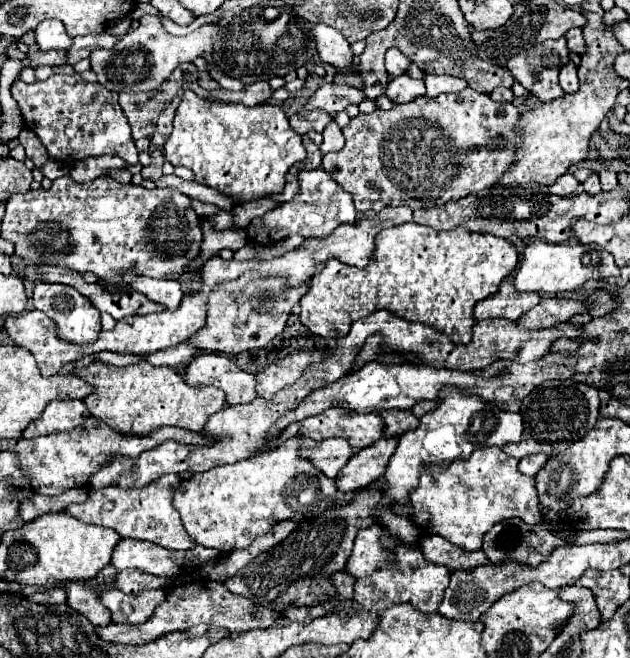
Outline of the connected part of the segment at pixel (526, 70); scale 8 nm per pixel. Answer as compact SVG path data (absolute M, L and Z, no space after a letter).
M561 37L557 41L543 41L541 45L511 57L511 61L507 61L507 69L527 91L547 103L563 95L557 75L567 61L567 39Z

